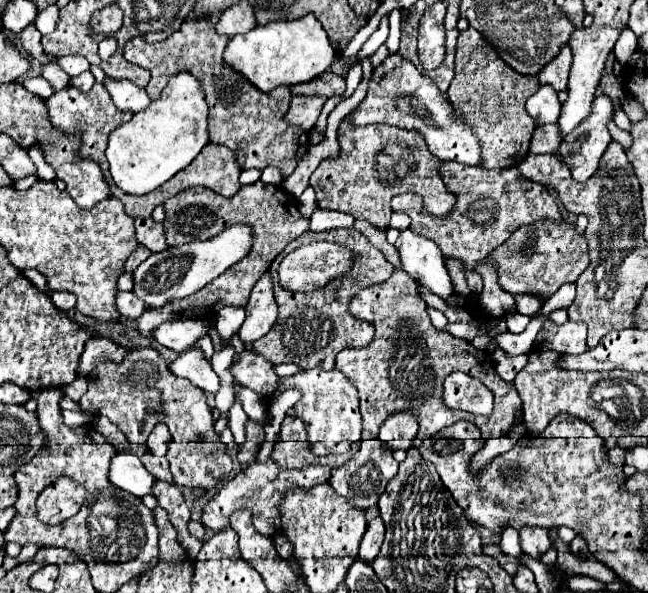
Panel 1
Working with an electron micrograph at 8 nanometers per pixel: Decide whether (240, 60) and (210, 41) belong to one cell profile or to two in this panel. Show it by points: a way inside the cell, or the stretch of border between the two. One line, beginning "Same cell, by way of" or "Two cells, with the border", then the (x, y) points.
Two cells, with the border (230, 39), (224, 51), (225, 62), (235, 68), (237, 72), (243, 74), (249, 82), (254, 84), (254, 87), (266, 93)

